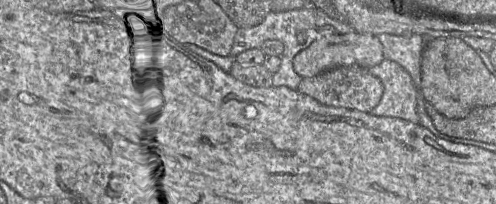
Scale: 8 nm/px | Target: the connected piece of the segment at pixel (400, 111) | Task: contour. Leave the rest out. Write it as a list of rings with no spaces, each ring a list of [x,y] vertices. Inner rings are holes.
[[[388,59],[366,69],[383,84],[381,99],[370,113],[375,116],[396,117],[419,123],[416,107],[419,91],[414,86],[409,73],[397,62]]]

